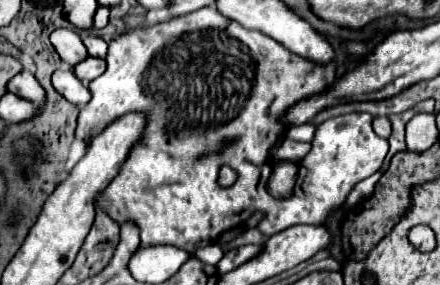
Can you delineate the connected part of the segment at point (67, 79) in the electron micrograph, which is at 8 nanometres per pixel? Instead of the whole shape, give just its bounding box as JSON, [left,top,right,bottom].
[52,66,90,106]

